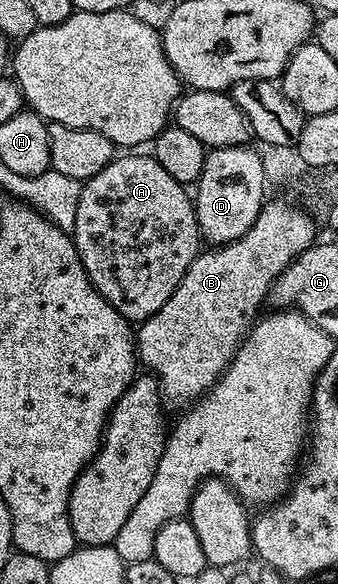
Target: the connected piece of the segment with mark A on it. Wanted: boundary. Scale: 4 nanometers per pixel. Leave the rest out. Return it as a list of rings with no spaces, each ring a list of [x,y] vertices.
[[[125,152],[122,158],[114,157],[103,172],[95,172],[95,176],[84,182],[71,231],[91,284],[133,324],[144,322],[171,300],[171,292],[179,288],[179,280],[183,280],[203,246],[197,207],[190,191],[188,194],[185,191],[188,189],[176,182],[156,158],[141,153],[145,152]]]

